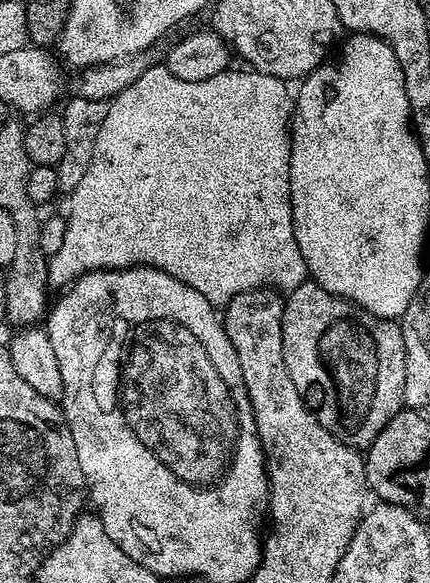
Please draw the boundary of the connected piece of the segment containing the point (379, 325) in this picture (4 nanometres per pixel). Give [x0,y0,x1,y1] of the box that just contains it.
[281,279,405,450]

